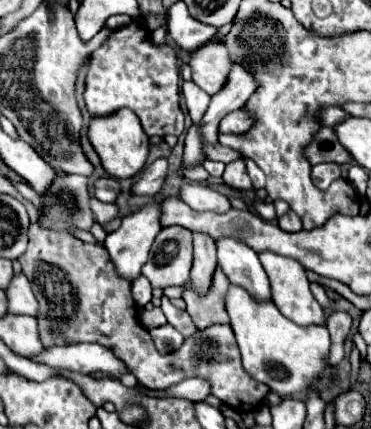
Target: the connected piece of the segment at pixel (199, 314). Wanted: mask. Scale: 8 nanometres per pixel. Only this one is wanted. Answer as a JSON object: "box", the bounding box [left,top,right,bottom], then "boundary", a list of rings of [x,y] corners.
{"box":[184,268,230,330],"boundary":[[[216,268],[212,290],[208,292],[208,296],[198,296],[194,290],[190,290],[190,286],[184,288],[184,302],[188,304],[186,310],[198,330],[204,330],[212,324],[228,322],[228,314],[224,308],[224,296],[226,296],[228,286],[230,286],[228,278],[224,276],[220,268]]]}

